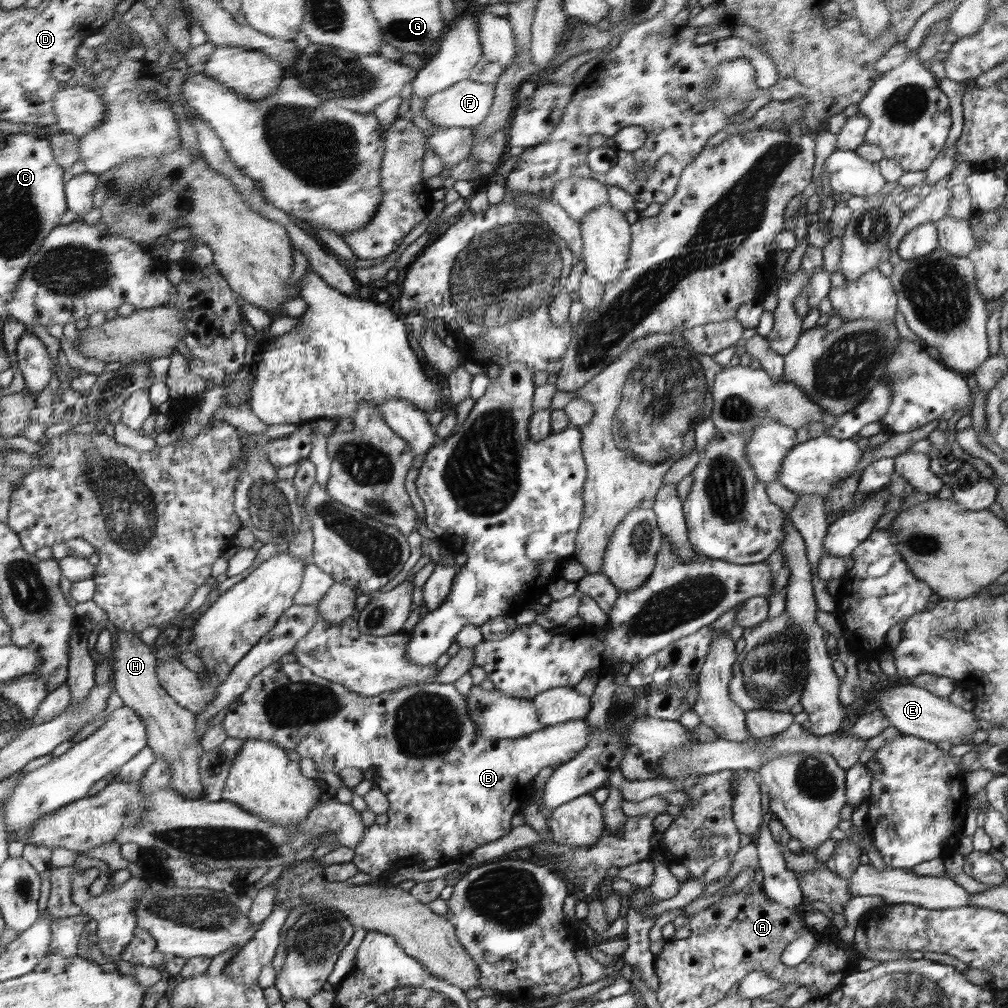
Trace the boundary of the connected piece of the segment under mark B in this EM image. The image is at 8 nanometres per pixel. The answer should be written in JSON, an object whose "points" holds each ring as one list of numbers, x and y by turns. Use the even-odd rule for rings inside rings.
{"points":[[276,662,262,669,248,685,246,692,241,694,231,705,229,711,226,711,222,727,226,729,228,737,239,739,262,739,274,741,280,748,286,748,289,751,297,752,301,759,310,758,316,764,316,770,322,773,333,772,338,775,340,770,344,768,358,768,366,772,368,768,376,767,375,776,380,783,380,791,388,798,389,810,386,812,389,822,386,826,374,825,372,828,364,830,360,843,354,849,355,855,352,862,361,872,366,872,372,876,372,885,380,885,386,883,389,875,395,870,402,867,420,866,426,860,457,860,461,856,470,854,483,844,494,842,505,836,511,830,512,816,518,810,518,806,526,801,526,794,530,790,530,784,534,780,534,776,540,772,540,768,561,766,576,759,581,750,588,748,590,743,590,723,587,717,566,721,564,723,555,724,554,726,544,727,528,736,520,738,486,738,478,733,478,726,474,724,474,720,468,716,468,704,465,695,460,693,453,684,438,684,438,682,422,683,413,685,390,692,383,692,378,696,360,696,352,692,348,688,344,688,343,684,336,684,335,681,326,680,324,677,318,676,307,666,295,662]]}

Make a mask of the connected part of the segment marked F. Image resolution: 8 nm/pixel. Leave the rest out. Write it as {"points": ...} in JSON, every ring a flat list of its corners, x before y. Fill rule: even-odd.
{"points":[[464,80,426,99,422,112,444,128,474,128,490,114,495,86]]}

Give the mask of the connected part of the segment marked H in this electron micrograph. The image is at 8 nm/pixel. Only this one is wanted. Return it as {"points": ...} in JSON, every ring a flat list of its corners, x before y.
{"points":[[116,627,116,632,112,634,112,651,114,654,114,664,112,664,112,674,115,679,115,690,123,700,123,706,128,706,134,710,146,724,148,728,147,746,153,750,155,755,165,756,171,770,173,778,171,786,173,791,178,792,183,798,193,800,204,800,204,788,199,780,199,758,202,752,198,752,196,742,196,715,183,705,176,703,176,700,168,694,168,691,160,684,158,678,159,657,156,656,156,647,148,645,142,641,138,632,124,632]]}

